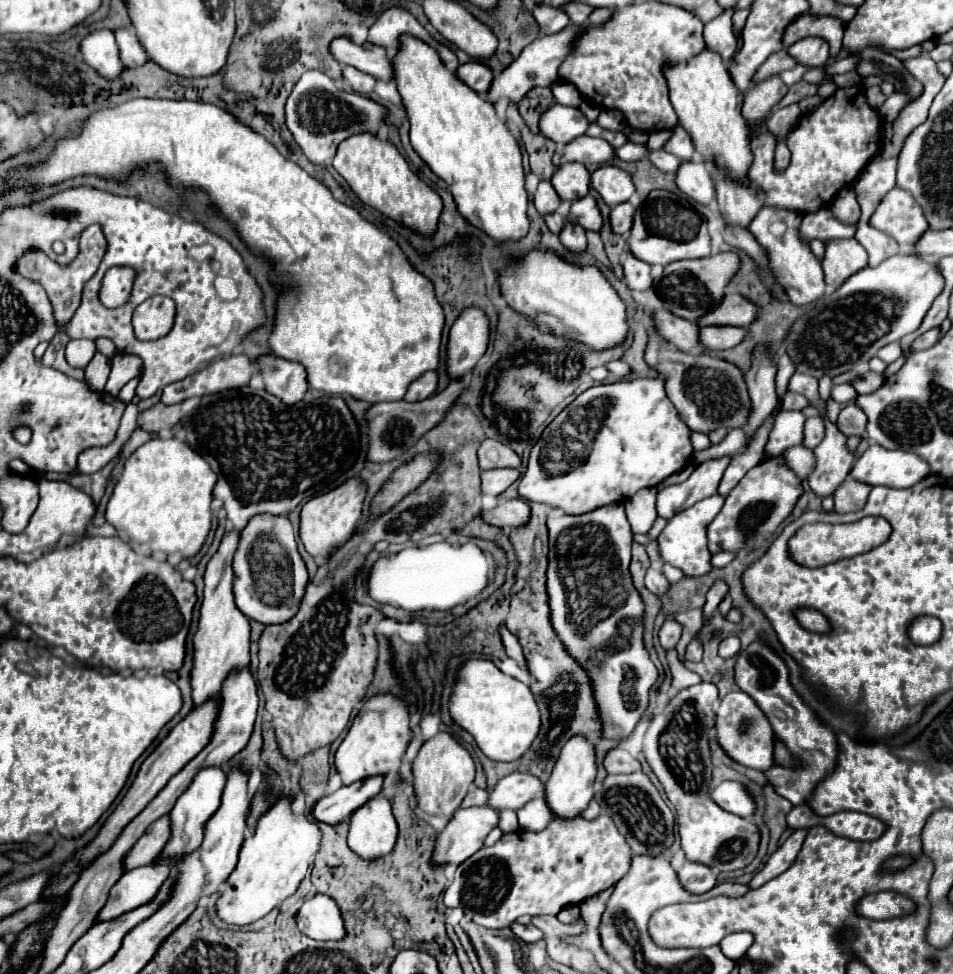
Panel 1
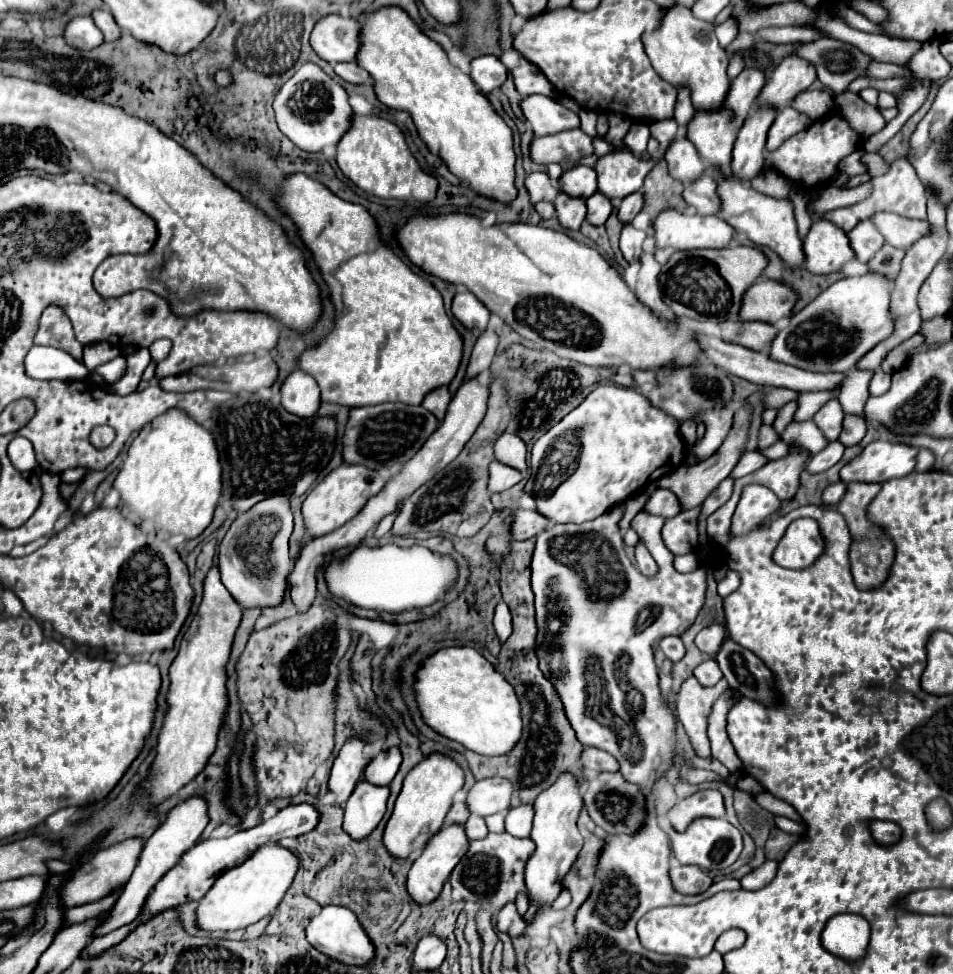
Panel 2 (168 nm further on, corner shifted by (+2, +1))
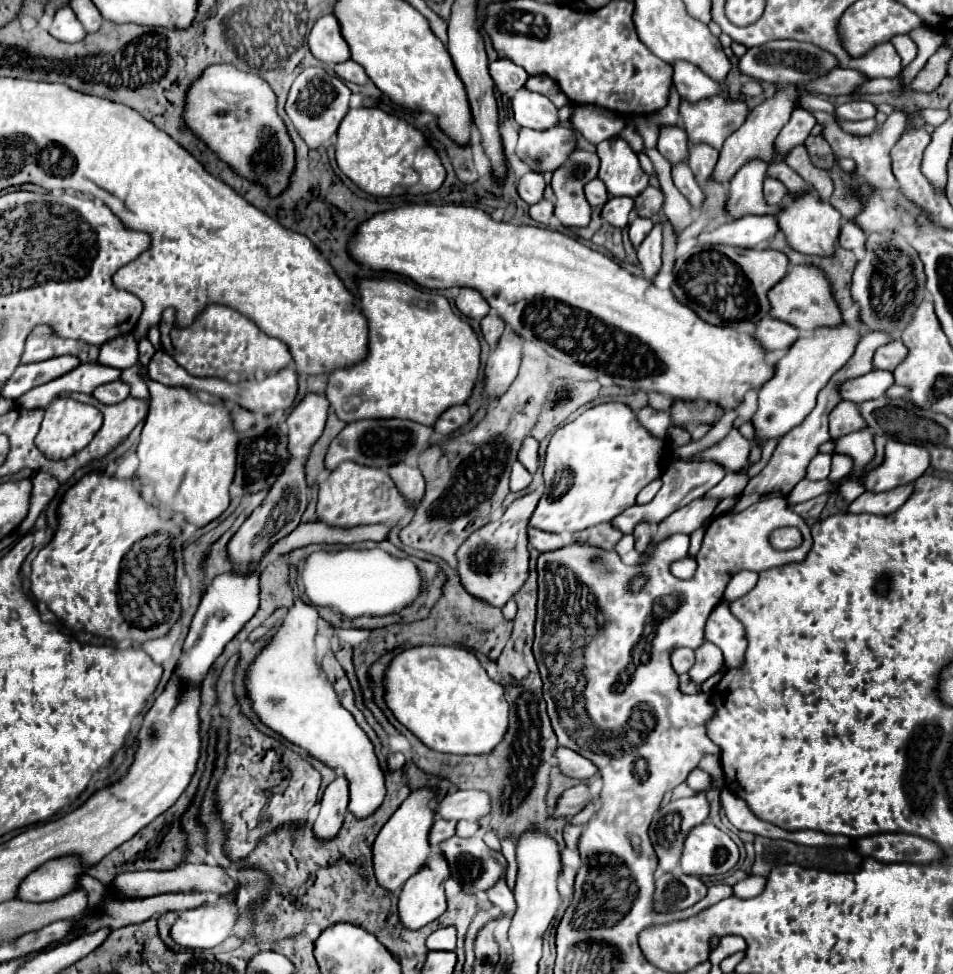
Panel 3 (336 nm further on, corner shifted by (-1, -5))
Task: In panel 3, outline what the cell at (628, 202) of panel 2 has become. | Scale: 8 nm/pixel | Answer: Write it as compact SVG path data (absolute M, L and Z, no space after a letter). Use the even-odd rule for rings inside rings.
M651 185L639 197L635 197L635 213L645 219L655 217L661 211L661 205L663 205L663 193Z

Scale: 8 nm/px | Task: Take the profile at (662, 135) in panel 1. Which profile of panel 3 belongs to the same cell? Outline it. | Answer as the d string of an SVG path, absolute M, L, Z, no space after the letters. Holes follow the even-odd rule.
M575 151L569 161L563 163L553 173L553 191L555 191L555 217L571 229L587 227L591 219L591 205L583 195L583 185L591 181L599 171L597 153Z

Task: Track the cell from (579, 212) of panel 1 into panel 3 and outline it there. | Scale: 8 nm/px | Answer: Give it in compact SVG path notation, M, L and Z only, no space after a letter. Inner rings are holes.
M609 197L609 201L601 209L603 221L607 221L613 227L625 227L629 211L633 209L633 199L629 197Z

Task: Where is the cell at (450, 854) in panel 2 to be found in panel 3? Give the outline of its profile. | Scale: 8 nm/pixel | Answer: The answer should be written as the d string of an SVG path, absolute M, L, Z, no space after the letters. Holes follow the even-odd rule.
M435 851L429 861L405 883L401 895L399 895L399 915L405 927L409 929L421 929L423 925L435 921L439 915L445 913L447 909L447 899L445 899L445 881L451 877L449 863L445 861L445 855L441 851Z

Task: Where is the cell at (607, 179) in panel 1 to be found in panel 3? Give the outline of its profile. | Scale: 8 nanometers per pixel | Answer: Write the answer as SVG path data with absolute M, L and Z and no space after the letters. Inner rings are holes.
M611 137L599 143L597 155L601 159L599 179L611 197L637 197L649 185L649 175L639 167L639 159L625 139Z

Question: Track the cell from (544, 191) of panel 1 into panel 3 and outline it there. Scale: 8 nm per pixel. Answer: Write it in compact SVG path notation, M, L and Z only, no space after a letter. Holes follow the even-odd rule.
M529 171L525 173L521 179L519 179L519 197L527 203L527 205L533 205L533 203L539 203L543 199L543 191L545 191L545 179L541 173L535 173L535 171Z

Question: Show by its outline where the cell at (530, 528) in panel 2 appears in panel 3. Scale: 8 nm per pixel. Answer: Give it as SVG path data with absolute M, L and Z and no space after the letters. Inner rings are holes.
M529 529L527 533L529 533L529 543L537 551L553 551L563 547L569 541L569 535L557 535L557 533L547 533L539 529Z

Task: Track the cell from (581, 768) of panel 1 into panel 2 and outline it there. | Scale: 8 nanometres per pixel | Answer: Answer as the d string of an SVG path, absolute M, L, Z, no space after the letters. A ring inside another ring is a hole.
M570 773L558 777L558 781L548 791L540 793L540 797L534 801L534 821L530 839L534 841L536 849L532 851L524 867L524 885L530 897L528 911L524 915L526 923L530 923L532 917L536 917L542 909L552 907L552 903L562 891L564 875L568 873L568 869L576 861L576 855L582 849L582 837L576 827L576 819L582 807L584 803L580 797L580 783Z

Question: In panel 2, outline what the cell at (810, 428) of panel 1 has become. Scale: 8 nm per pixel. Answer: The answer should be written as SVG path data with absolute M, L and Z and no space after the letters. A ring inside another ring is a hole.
M830 399L816 415L814 415L814 423L818 425L818 429L826 435L828 441L836 441L840 431L842 431L842 421L844 421L844 411L838 399Z

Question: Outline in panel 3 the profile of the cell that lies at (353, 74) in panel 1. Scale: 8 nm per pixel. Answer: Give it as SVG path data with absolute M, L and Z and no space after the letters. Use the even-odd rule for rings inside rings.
M345 61L345 63L339 63L335 65L335 73L337 77L341 77L343 81L351 81L351 83L357 83L357 85L367 85L369 83L369 77L365 73L365 69L355 63L355 61Z

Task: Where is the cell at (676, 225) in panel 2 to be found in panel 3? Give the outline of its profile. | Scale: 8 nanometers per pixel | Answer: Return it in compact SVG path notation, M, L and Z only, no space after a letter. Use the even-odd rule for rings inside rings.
M745 215L735 221L727 221L717 229L703 231L697 241L701 245L731 245L731 247L755 247L777 233L773 217Z

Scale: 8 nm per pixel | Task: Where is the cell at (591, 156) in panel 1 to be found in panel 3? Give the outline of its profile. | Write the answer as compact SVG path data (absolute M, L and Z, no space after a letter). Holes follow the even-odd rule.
M553 127L547 131L521 129L515 155L533 171L547 173L555 171L555 167L561 167L563 161L567 161L575 149L577 137L573 129L565 127Z

